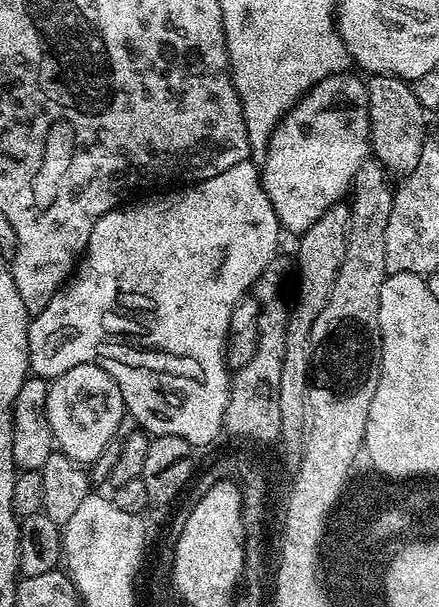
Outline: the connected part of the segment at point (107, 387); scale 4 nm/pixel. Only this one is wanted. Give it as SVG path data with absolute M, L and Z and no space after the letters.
M79 365L70 367L62 375L51 378L48 394L46 395L46 419L50 423L52 440L55 448L65 453L71 461L77 463L91 463L102 455L102 451L114 438L120 429L120 424L126 421L126 410L122 391L118 391L118 383L102 371L97 365Z

